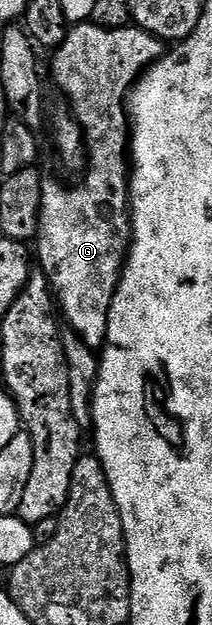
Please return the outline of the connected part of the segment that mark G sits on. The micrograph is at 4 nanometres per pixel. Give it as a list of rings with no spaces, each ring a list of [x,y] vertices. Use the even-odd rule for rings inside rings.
[[[78,24],[67,29],[66,38],[53,51],[54,82],[67,98],[68,109],[80,124],[88,159],[82,183],[65,186],[54,178],[47,177],[42,184],[40,224],[36,239],[36,262],[41,273],[50,282],[57,309],[68,327],[88,349],[101,351],[108,332],[108,312],[114,299],[122,270],[126,267],[126,255],[130,253],[130,115],[128,99],[135,82],[153,62],[164,53],[161,38],[140,30],[131,24],[119,30],[100,28],[93,24]]]

